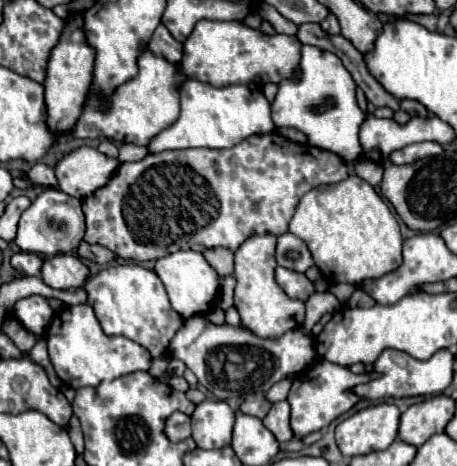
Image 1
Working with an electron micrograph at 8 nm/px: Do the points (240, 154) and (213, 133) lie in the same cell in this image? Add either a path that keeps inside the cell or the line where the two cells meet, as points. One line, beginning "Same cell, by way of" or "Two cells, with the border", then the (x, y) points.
Two cells, with the border (150, 152), (162, 153), (168, 150), (190, 148), (228, 149), (238, 145), (251, 135), (262, 135), (276, 131)

